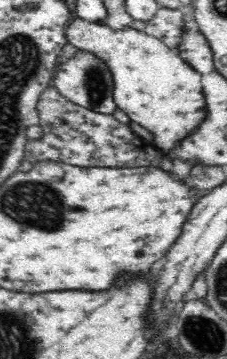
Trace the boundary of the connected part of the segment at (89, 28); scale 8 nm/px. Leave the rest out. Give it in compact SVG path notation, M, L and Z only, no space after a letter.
M78 16L69 22L65 34L73 46L93 53L108 66L114 84L115 104L131 121L153 134L150 144L159 150L169 153L177 141L181 142L203 122L206 106L199 74L179 58L176 49L167 46L160 38L132 27L111 29Z

